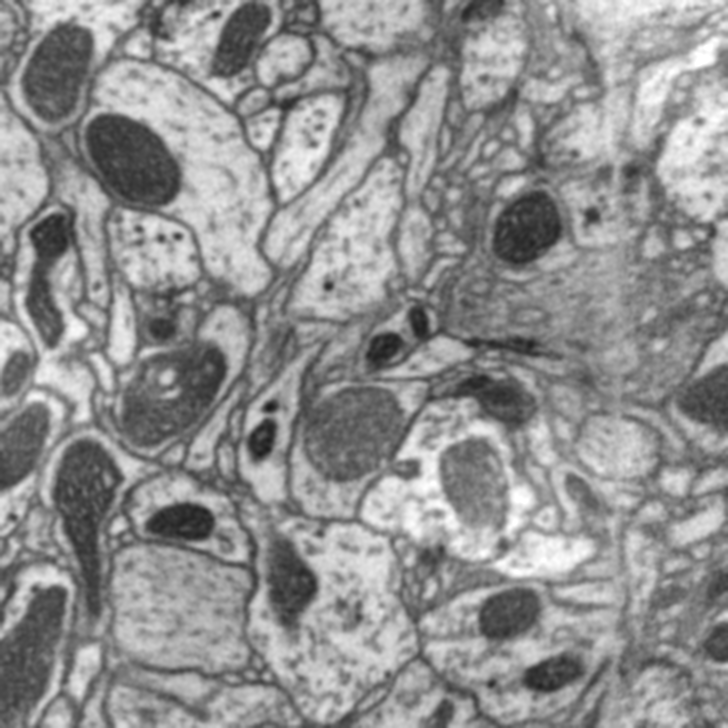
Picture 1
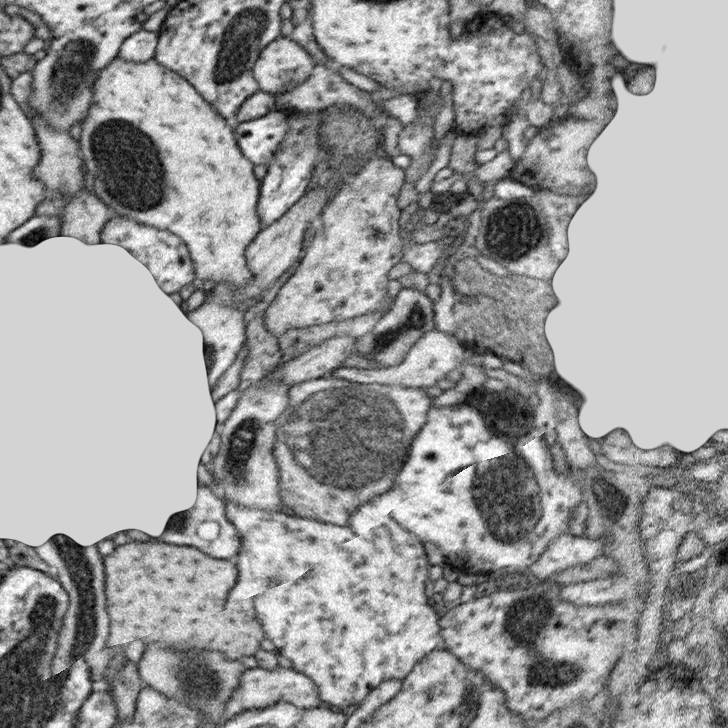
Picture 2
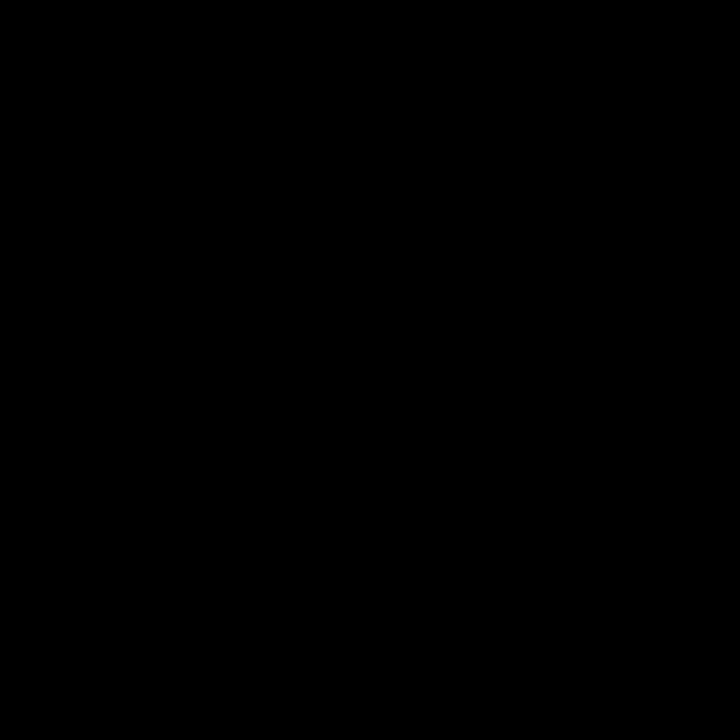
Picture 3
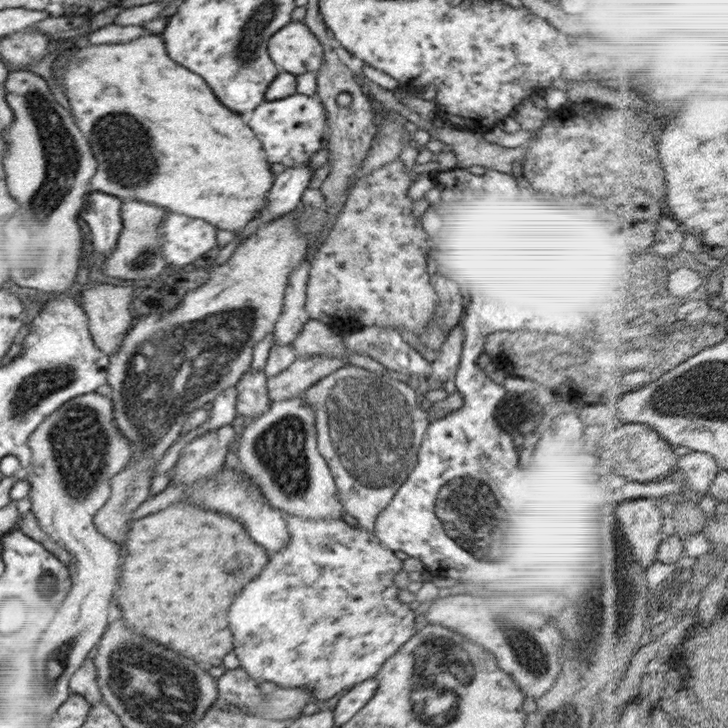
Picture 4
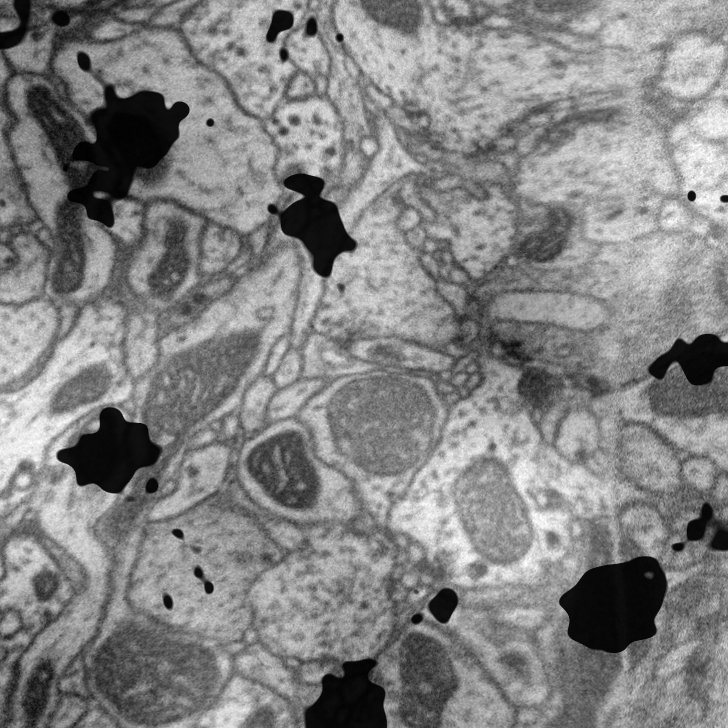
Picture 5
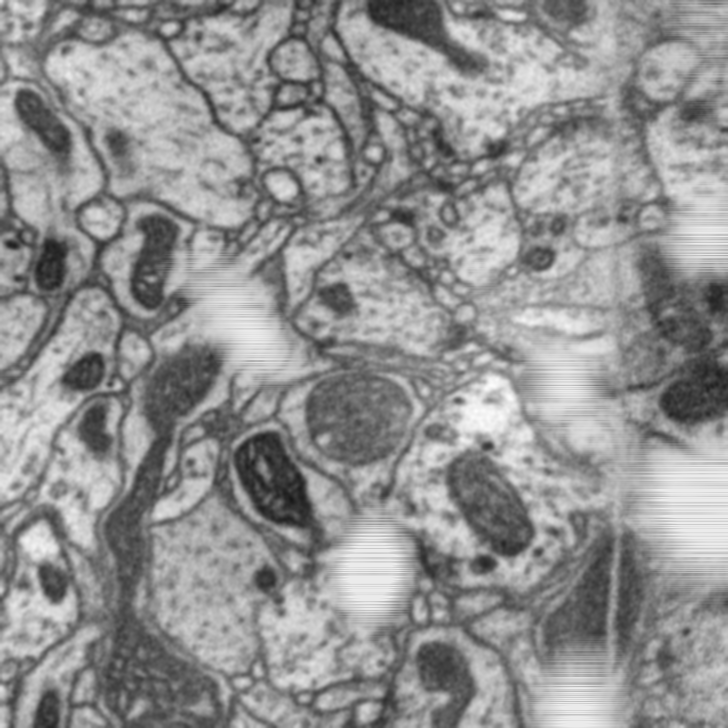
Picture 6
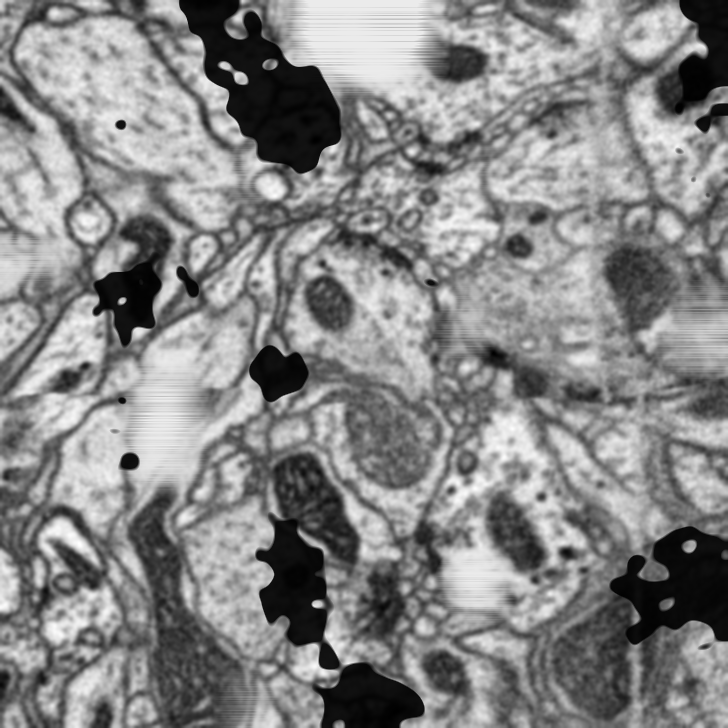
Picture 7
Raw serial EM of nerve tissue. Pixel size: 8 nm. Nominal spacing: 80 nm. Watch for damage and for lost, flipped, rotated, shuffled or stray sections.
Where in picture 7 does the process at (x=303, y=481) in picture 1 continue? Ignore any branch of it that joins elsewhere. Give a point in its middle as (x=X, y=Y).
(x=394, y=446)

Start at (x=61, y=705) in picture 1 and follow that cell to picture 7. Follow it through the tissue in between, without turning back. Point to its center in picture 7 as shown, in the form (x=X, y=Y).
(x=142, y=710)

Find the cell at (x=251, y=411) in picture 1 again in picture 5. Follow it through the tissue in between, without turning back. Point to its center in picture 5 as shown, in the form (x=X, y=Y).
(x=276, y=464)

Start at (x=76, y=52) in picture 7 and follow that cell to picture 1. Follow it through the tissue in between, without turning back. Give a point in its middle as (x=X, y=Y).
(x=156, y=142)

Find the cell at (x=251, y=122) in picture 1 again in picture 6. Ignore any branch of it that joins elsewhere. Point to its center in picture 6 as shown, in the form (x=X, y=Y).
(x=309, y=141)

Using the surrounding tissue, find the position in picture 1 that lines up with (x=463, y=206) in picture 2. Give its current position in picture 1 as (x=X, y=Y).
(x=469, y=212)

